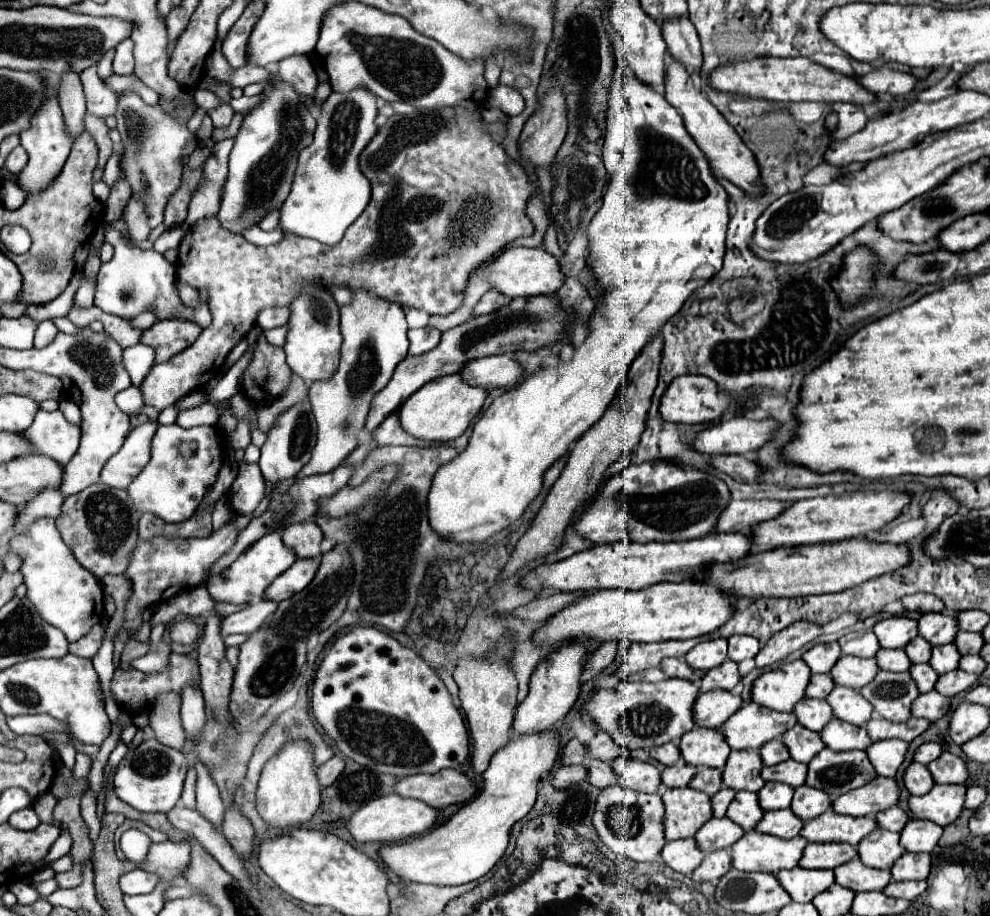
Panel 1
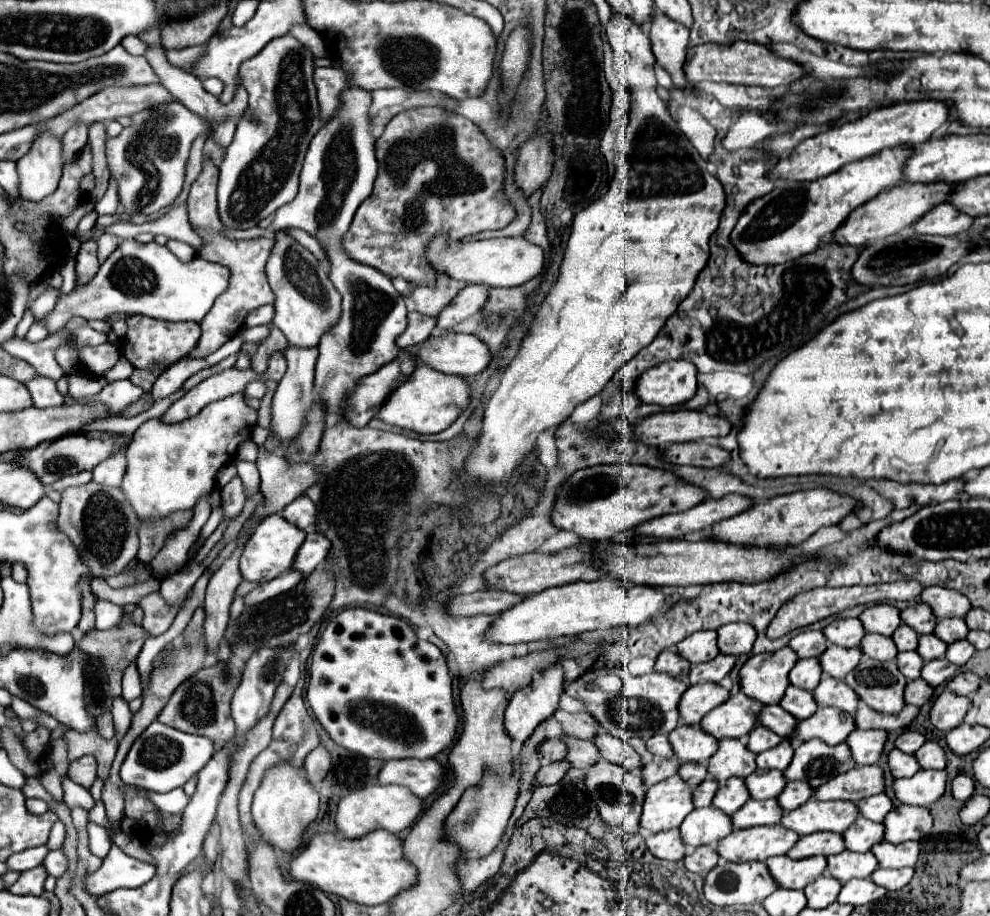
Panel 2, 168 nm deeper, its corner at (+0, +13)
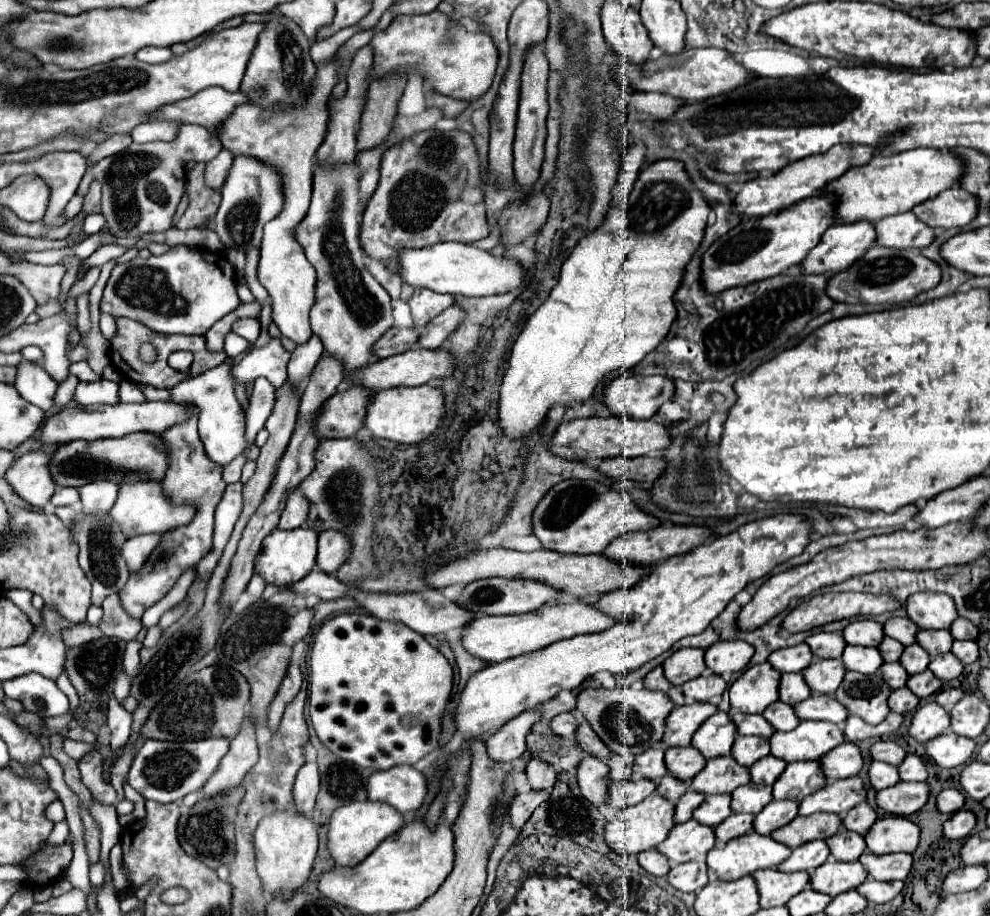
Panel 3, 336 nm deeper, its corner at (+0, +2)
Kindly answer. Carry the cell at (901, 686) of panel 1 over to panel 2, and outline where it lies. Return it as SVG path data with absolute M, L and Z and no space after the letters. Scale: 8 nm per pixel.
M862 657L844 681L874 711L894 715L904 705L902 689L908 681L898 671L896 661L874 661L870 657Z

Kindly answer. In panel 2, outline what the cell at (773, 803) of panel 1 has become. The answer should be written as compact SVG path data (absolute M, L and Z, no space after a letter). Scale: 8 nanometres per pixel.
M754 771L746 779L746 789L752 799L774 799L784 789L786 779L780 771Z

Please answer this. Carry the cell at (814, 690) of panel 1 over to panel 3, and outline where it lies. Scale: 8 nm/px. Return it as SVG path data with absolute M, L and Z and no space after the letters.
M782 674L780 680L780 700L786 704L798 704L806 698L810 698L810 688L806 688L806 680L802 680L802 674Z

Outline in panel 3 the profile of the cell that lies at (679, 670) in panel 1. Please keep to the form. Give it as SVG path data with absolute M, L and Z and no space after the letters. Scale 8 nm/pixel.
M656 666L652 672L648 672L648 676L644 678L644 686L646 686L648 690L662 690L662 692L670 694L676 704L684 704L684 696L680 694L680 688L676 688L674 684L670 684L670 682L666 680L662 666Z

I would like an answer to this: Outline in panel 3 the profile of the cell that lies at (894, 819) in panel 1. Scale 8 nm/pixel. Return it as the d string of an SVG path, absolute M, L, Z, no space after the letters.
M862 802L862 804L858 804L856 808L852 808L852 810L846 814L846 818L842 820L842 824L844 824L848 830L852 830L852 832L866 834L866 832L870 830L870 824L874 824L874 818L878 818L876 810L874 810L870 804Z

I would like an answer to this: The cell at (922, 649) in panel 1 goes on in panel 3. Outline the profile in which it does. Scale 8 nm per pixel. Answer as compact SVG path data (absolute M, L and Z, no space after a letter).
M884 638L882 644L878 646L878 650L880 650L884 662L898 662L904 652L904 646L898 644L898 640L894 640L894 638Z

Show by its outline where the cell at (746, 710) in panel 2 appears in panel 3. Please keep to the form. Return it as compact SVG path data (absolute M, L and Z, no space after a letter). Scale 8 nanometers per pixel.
M718 710L692 736L692 746L698 748L704 754L704 758L724 756L730 754L736 734L738 732L734 728L734 722L730 720L730 714Z

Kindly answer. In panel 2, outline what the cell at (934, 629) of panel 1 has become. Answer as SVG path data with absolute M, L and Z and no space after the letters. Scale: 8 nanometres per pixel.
M914 605L914 607L906 607L900 611L900 619L902 623L910 625L918 635L922 633L932 633L934 625L936 625L936 617L930 613L930 607L928 605Z

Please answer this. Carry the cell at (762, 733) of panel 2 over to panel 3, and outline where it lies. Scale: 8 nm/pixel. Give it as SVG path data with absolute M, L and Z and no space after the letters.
M738 736L732 746L732 756L742 766L752 766L760 758L770 754L770 740L760 736Z

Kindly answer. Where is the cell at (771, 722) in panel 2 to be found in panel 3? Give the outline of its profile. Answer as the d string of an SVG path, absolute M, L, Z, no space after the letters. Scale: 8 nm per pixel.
M732 714L732 720L738 728L740 736L766 736L770 738L776 730L770 728L770 722L766 722L764 716L758 714Z

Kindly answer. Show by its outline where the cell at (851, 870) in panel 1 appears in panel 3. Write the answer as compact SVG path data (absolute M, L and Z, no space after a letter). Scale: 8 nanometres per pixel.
M828 860L820 868L814 870L814 876L810 878L810 886L818 892L838 896L842 892L858 888L868 878L866 868L862 868L860 862L838 862Z

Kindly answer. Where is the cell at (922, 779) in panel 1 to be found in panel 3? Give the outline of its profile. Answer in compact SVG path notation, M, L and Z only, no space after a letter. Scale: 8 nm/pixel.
M872 762L868 776L870 776L870 784L876 790L890 788L892 784L898 784L900 782L898 768L896 766L890 766L890 764L882 764L882 762Z

